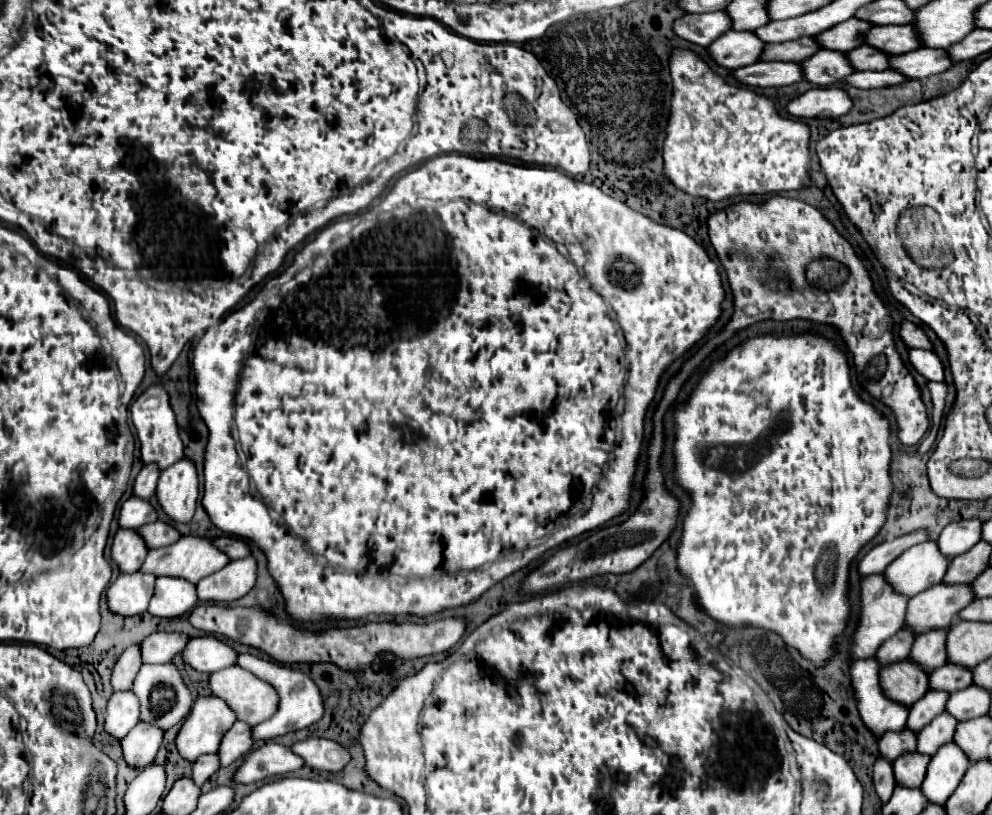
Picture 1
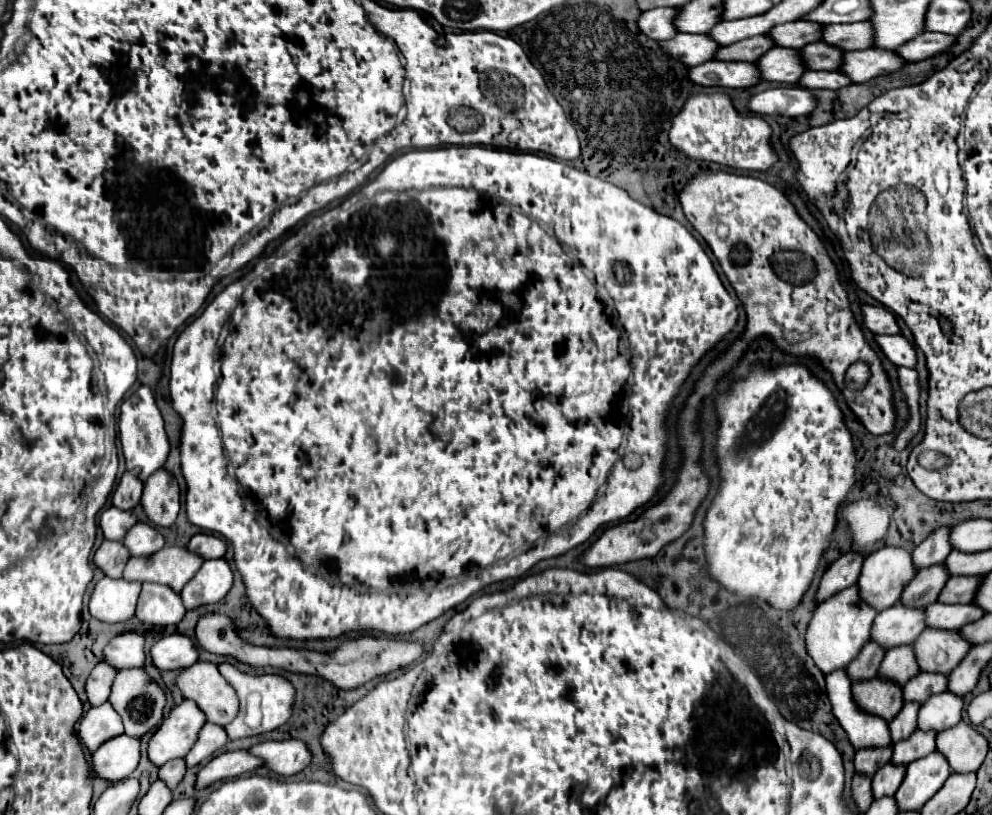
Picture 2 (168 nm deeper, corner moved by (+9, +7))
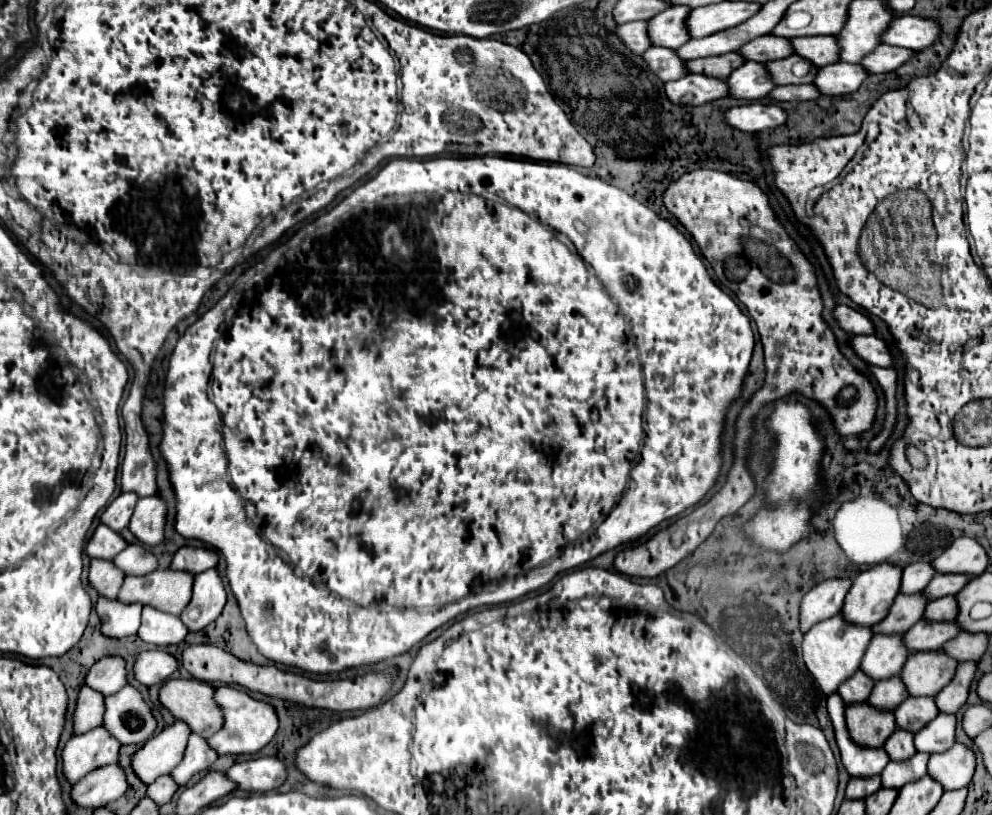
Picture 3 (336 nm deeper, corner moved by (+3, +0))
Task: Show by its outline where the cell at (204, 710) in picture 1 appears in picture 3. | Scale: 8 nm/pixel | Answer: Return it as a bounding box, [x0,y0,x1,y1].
[133,720,191,784]

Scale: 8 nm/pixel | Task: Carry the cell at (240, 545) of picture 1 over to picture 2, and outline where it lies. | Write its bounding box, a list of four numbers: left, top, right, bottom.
[187,535,225,559]

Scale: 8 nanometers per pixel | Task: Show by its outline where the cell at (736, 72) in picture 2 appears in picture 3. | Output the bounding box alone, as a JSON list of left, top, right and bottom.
[665,74,729,106]

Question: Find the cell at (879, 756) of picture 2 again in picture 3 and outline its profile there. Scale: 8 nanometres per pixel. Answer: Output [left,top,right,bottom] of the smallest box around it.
[847,776,881,798]

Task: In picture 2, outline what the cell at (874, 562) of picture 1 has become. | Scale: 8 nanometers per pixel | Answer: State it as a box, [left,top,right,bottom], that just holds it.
[815,553,863,603]

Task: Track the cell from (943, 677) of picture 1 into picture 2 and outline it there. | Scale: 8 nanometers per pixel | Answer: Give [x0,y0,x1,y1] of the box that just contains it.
[903,673,947,705]

